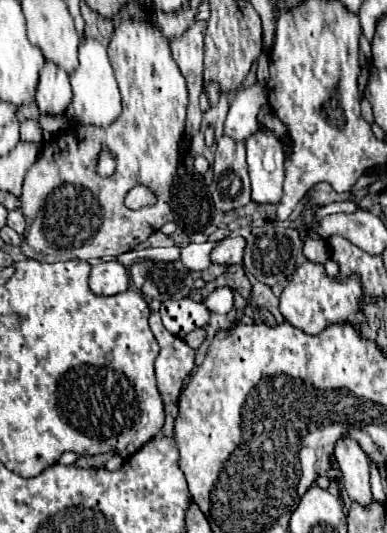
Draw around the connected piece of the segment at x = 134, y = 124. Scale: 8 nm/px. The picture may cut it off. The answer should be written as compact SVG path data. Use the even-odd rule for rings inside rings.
M124 20L112 34L112 40L108 44L108 54L122 94L122 114L118 116L118 120L108 128L78 126L74 130L60 132L58 136L54 136L50 142L44 144L40 158L24 178L24 190L20 196L22 212L28 224L24 238L26 244L36 254L42 254L44 260L48 262L120 256L136 248L138 244L146 242L166 222L172 222L170 186L178 168L178 158L180 158L178 146L182 140L184 120L186 120L186 106L188 106L186 80L182 78L178 66L174 66L174 58L170 58L168 38L164 38L162 32L154 28L150 22ZM102 148L112 150L116 154L116 164L120 164L120 170L116 170L108 178L100 178L100 174L96 172L98 152ZM136 184L150 188L150 192L154 192L158 202L154 206L144 206L140 210L126 208L124 198L128 190L132 190Z

